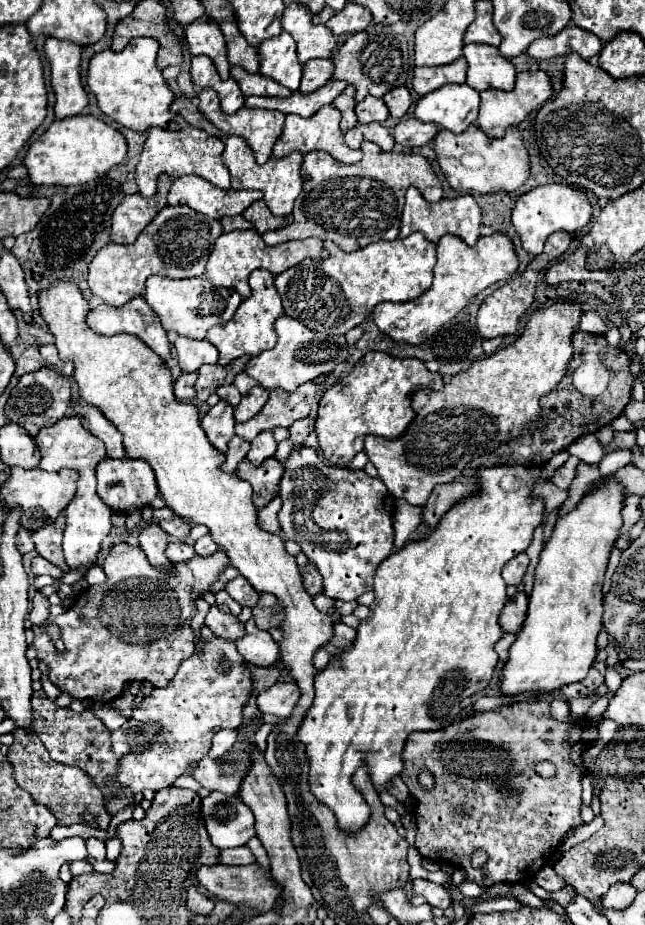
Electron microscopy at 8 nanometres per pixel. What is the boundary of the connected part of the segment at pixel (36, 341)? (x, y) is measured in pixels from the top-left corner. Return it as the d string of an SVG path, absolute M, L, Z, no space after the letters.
M15 310L15 318L17 318L17 326L19 326L19 334L21 340L27 346L43 346L43 344L55 344L55 338L51 332L35 326L33 322L25 322L23 314L19 310Z

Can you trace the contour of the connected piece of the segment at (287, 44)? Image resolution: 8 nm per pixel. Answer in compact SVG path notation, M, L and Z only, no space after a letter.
M281 32L259 46L259 74L273 78L295 92L299 88L301 70L303 66L297 60L295 42L287 32Z

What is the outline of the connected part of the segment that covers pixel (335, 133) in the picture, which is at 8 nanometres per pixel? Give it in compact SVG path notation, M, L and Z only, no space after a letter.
M331 104L325 106L325 108L321 108L311 118L301 118L301 116L295 116L295 114L287 114L285 116L283 134L279 136L279 140L273 146L273 156L275 158L283 158L283 156L287 156L287 154L291 154L295 150L301 152L301 154L307 154L307 152L313 152L313 150L323 150L323 152L331 154L335 160L341 160L343 164L355 164L355 162L359 162L363 158L363 152L361 150L351 150L345 144L343 132L339 130L339 120L341 120L341 114Z

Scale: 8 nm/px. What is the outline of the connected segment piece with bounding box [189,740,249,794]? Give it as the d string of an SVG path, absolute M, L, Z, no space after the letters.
M237 740L233 750L219 760L205 756L189 774L207 790L221 790L223 794L237 794L243 776L249 770L249 754L245 754L245 740Z

